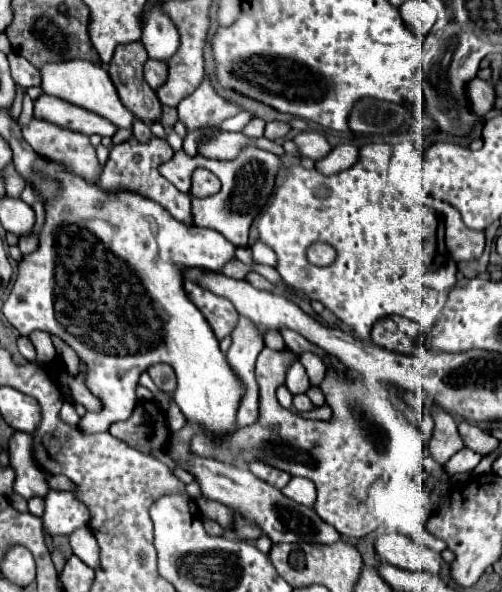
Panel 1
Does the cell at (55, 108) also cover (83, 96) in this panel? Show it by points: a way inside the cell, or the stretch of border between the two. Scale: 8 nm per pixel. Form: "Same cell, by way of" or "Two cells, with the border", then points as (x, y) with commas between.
Two cells, with the border (44, 92), (47, 95), (59, 97), (59, 99), (73, 103), (73, 105), (84, 107), (102, 117)

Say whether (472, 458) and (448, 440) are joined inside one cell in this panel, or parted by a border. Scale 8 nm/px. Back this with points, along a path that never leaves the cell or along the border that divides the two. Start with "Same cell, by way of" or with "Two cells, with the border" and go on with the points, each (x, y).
Two cells, with the border (443, 466), (445, 463), (447, 463), (448, 460), (450, 460), (450, 458), (453, 455), (455, 455), (455, 453), (458, 453), (461, 449), (466, 448)

